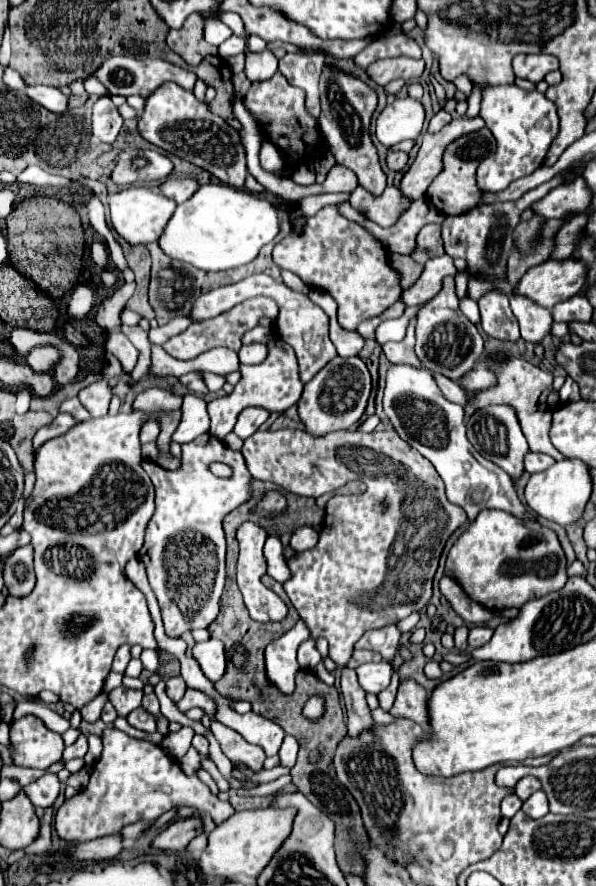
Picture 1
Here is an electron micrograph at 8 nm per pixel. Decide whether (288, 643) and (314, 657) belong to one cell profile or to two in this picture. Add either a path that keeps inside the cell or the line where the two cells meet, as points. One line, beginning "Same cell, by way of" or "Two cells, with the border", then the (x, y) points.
Two cells, with the border (301, 669), (301, 666), (298, 664), (297, 661), (298, 648), (300, 647), (300, 644), (302, 644), (302, 642), (305, 642), (307, 639), (314, 638)

